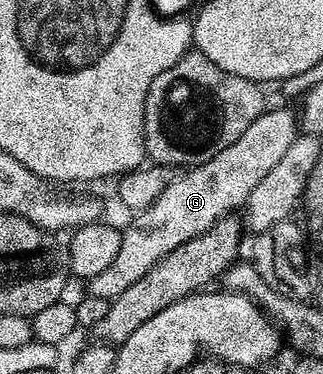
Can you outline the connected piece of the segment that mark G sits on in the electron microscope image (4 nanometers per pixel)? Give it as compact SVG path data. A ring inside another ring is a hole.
M267 109L224 152L216 152L212 160L199 166L183 169L164 188L160 200L148 208L137 211L134 218L122 230L120 252L112 259L112 264L100 272L100 276L92 276L88 280L90 294L94 298L109 300L120 296L131 284L136 284L152 264L156 264L172 248L180 248L180 244L188 244L196 236L208 232L212 224L221 218L233 215L245 207L248 196L260 180L264 180L273 166L284 157L284 151L292 145L300 133L300 118L290 110Z

